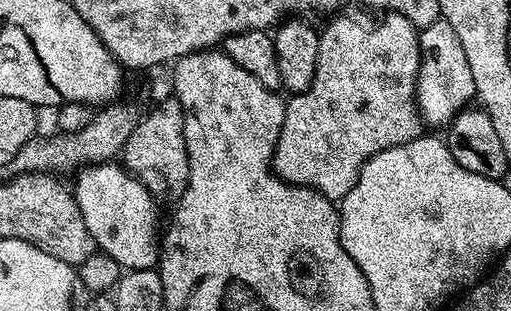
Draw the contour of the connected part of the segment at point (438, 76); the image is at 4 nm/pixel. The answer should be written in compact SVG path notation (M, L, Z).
M443 21L431 23L419 32L420 37L420 72L416 78L416 108L420 117L429 128L440 127L451 123L452 119L476 99L474 76L470 74L470 64L466 61L466 52L462 49L462 41L458 41L458 33L450 29Z

